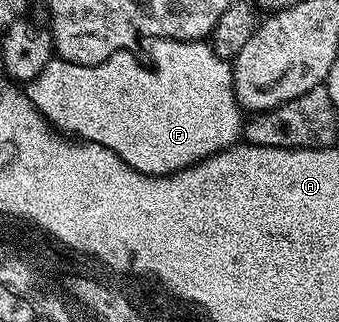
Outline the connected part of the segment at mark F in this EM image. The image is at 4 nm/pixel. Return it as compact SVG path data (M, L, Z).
M155 39L153 40L152 47L154 47L154 71L150 67L145 67L134 56L135 52L133 50L112 53L112 57L108 57L96 65L80 65L61 57L54 57L50 60L50 63L44 66L44 69L40 70L39 75L34 80L25 84L25 95L39 113L45 115L47 120L59 132L65 133L70 137L77 137L79 140L87 143L99 143L108 149L112 149L124 162L137 167L138 171L145 175L171 175L174 171L182 171L185 167L191 167L193 163L200 162L201 159L207 159L210 155L215 155L217 151L222 151L225 147L235 146L244 135L244 112L236 101L234 69L231 60L221 59L209 42L206 41Z

